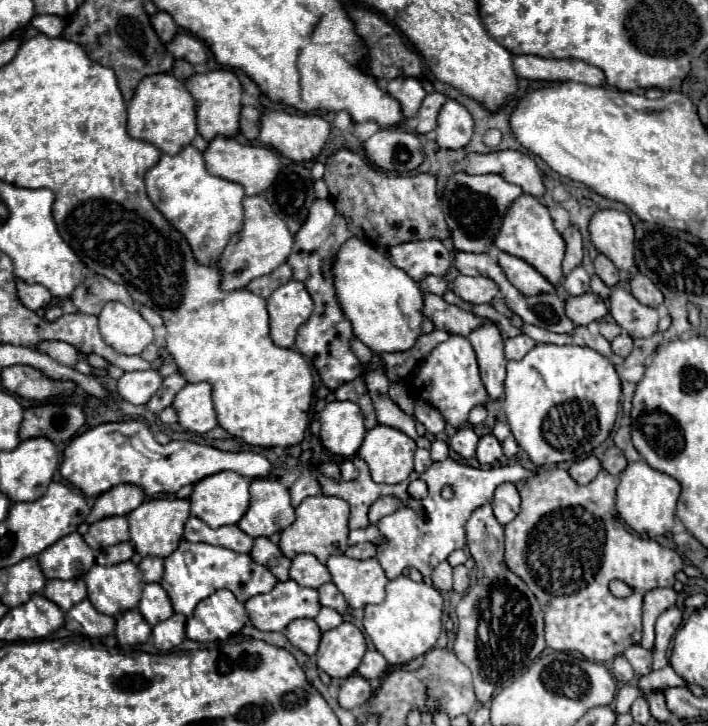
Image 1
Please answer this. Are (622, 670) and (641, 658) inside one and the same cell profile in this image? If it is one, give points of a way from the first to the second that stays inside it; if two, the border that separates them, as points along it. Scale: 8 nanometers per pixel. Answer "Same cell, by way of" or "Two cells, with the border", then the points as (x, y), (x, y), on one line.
Two cells, with the border (623, 655), (629, 661), (629, 664), (631, 664), (633, 670), (638, 675)

